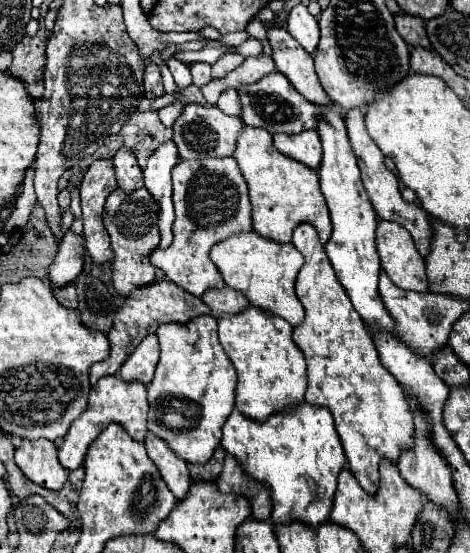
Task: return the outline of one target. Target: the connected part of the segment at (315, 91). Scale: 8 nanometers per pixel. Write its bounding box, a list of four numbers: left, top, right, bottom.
[268,28,332,106]

